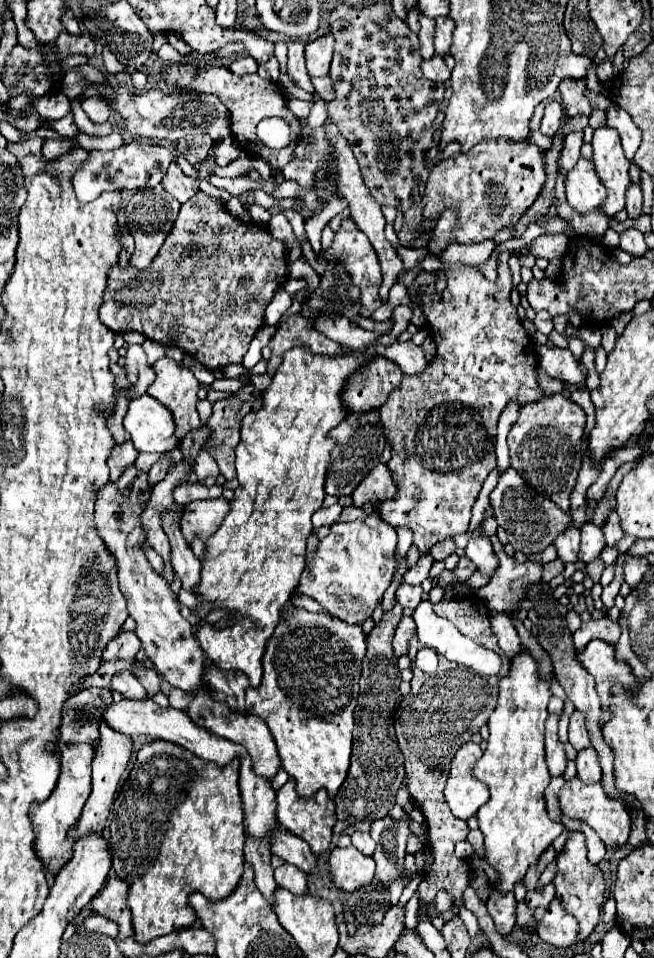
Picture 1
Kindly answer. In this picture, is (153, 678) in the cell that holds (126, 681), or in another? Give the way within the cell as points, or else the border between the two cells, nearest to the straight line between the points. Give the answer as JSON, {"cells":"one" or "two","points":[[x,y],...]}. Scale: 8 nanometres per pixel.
{"cells":"two","points":[[133,670],[135,672],[135,675],[138,676],[138,678],[140,679],[140,682],[142,682],[143,687],[146,687],[148,698]]}

